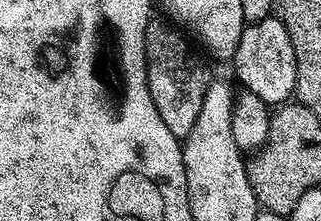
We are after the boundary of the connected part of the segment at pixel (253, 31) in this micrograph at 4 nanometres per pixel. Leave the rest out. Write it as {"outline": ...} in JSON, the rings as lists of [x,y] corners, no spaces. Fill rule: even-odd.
{"outline":[[[281,18],[247,23],[242,28],[240,45],[232,60],[234,75],[247,91],[256,93],[267,105],[281,105],[295,94],[296,53],[292,53],[292,41]]]}

